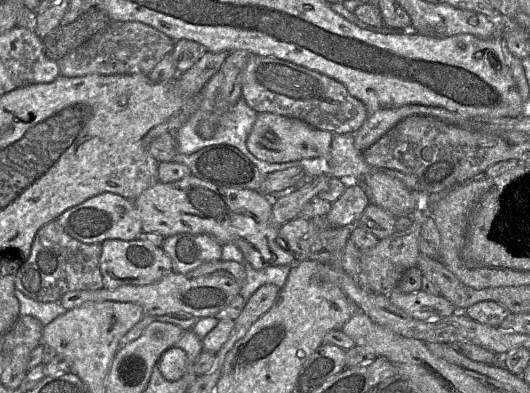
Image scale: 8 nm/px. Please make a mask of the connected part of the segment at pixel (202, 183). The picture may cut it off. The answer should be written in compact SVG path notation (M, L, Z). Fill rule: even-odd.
M191 174L175 182L163 183L159 181L154 186L144 190L134 200L134 204L141 217L144 232L158 233L163 237L180 233L207 234L221 245L232 243L237 246L245 261L257 270L285 265L292 267L296 263L293 254L277 242L279 227L271 223L272 200L259 191L217 186Z

